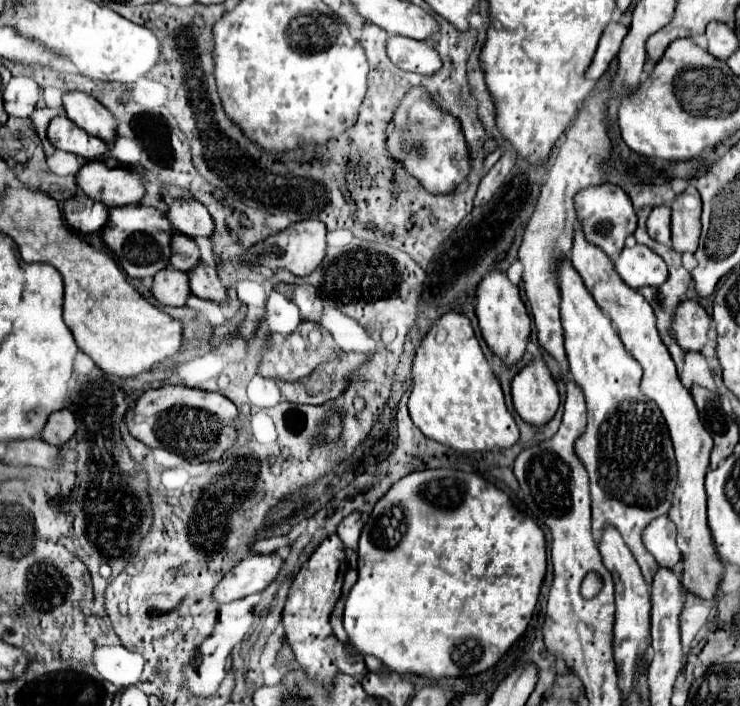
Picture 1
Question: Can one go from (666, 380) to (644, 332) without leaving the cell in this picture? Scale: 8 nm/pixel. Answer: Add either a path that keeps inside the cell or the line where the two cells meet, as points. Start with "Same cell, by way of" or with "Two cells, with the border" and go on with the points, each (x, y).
Same cell, by way of (650, 354)

